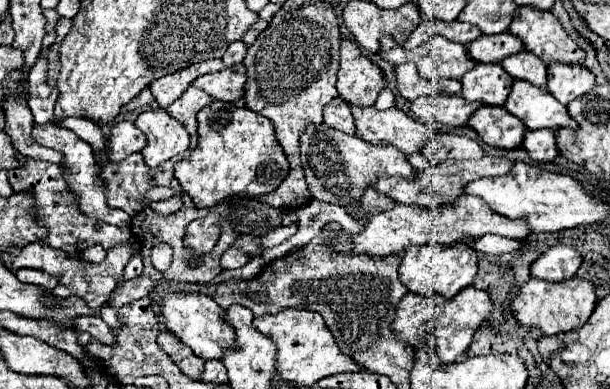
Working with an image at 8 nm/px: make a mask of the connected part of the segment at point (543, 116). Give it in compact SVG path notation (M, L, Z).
M513 80L505 108L513 116L517 116L529 130L577 128L573 118L567 114L567 108L557 102L547 88L533 86L525 80Z

